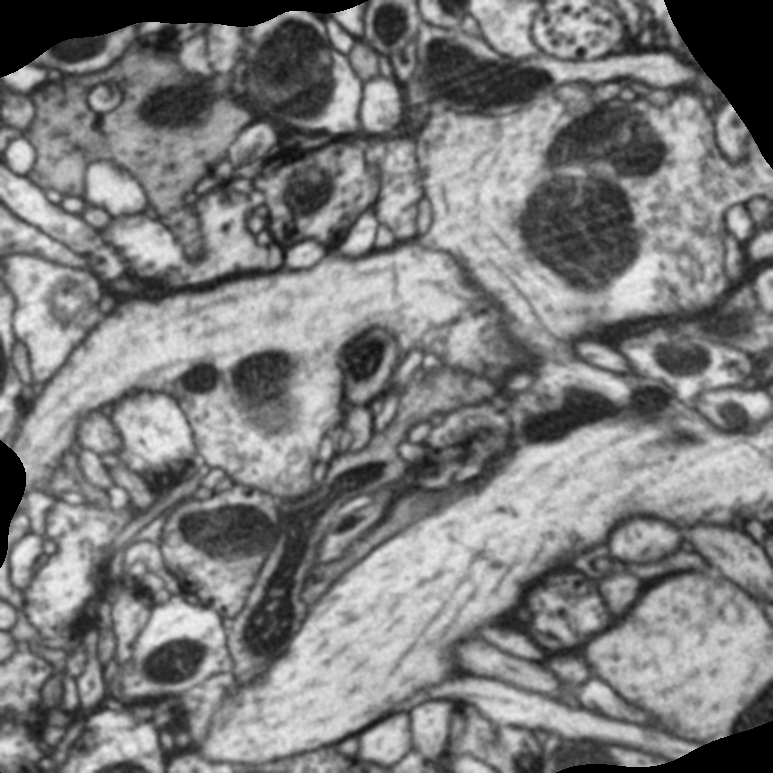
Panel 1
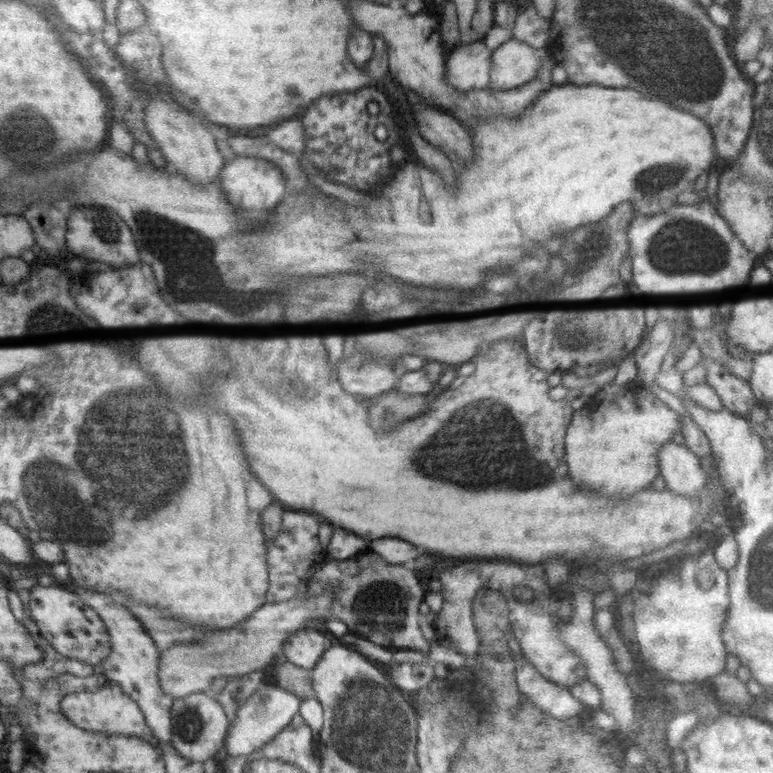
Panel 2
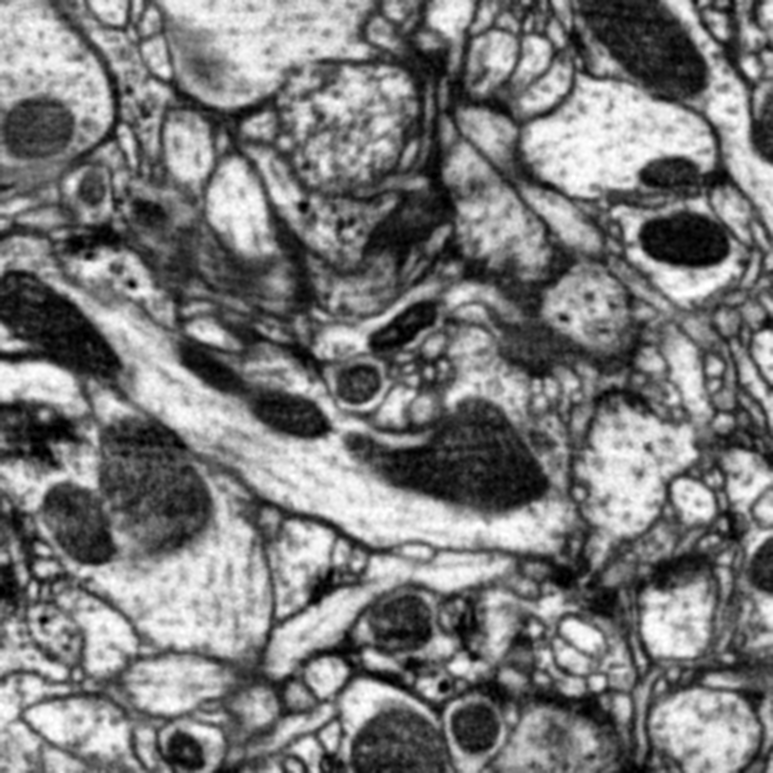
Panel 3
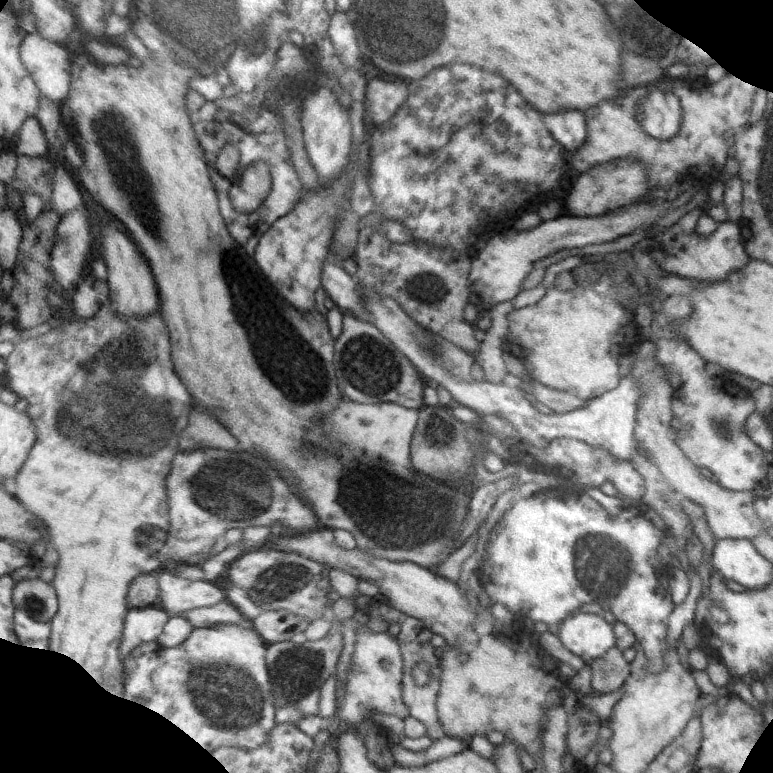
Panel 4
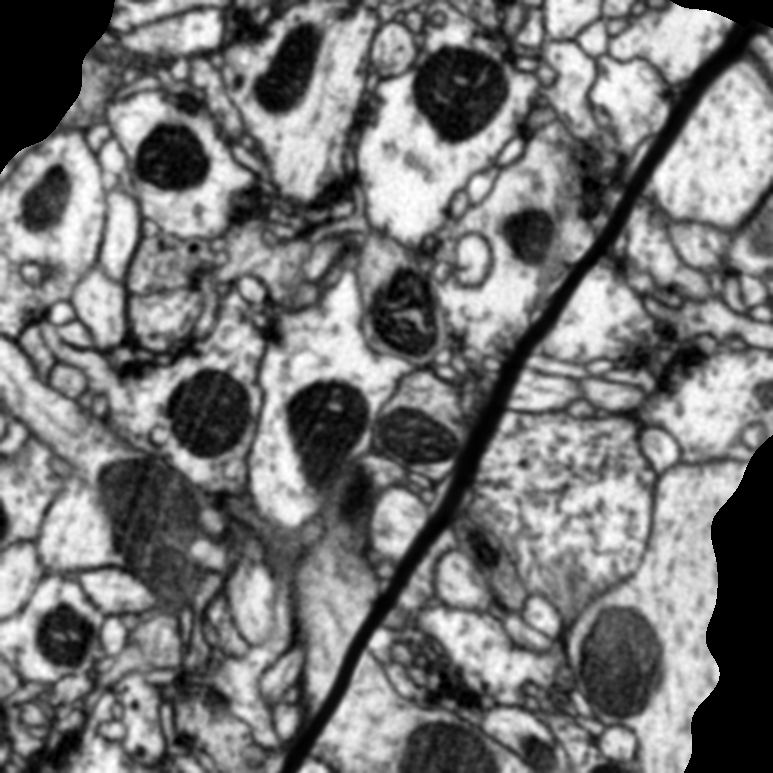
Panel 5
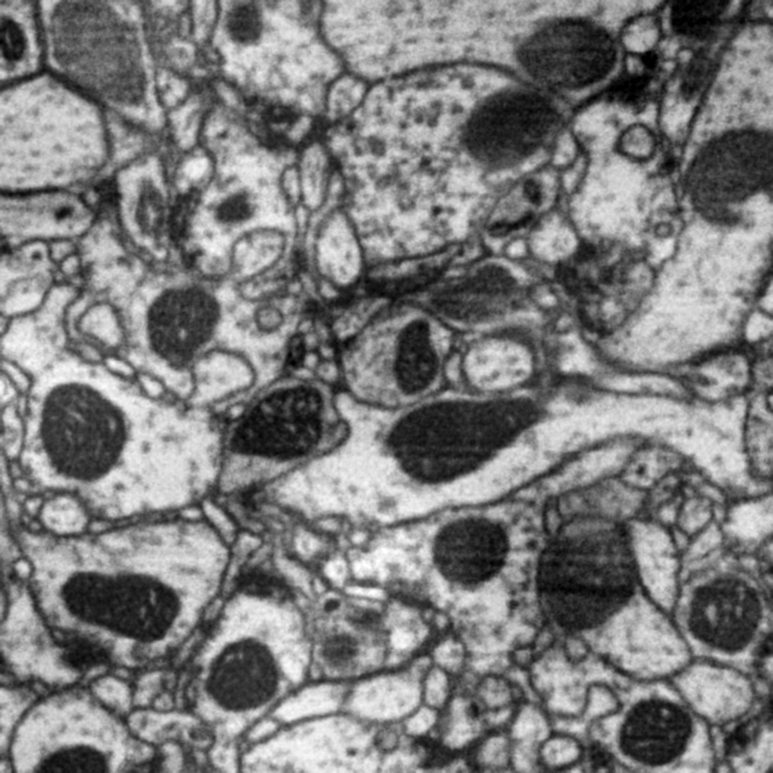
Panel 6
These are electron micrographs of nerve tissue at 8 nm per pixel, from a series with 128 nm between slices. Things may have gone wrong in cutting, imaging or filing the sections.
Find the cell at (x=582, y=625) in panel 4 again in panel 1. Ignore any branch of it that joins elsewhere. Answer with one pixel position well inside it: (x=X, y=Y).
(x=95, y=432)

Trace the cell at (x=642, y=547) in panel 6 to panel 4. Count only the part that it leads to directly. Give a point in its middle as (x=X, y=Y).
(x=15, y=437)

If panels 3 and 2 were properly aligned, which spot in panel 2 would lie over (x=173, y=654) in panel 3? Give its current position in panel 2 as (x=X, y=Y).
(x=178, y=638)

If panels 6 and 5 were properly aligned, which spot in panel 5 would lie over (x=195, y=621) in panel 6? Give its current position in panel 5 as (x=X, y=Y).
(x=249, y=133)

